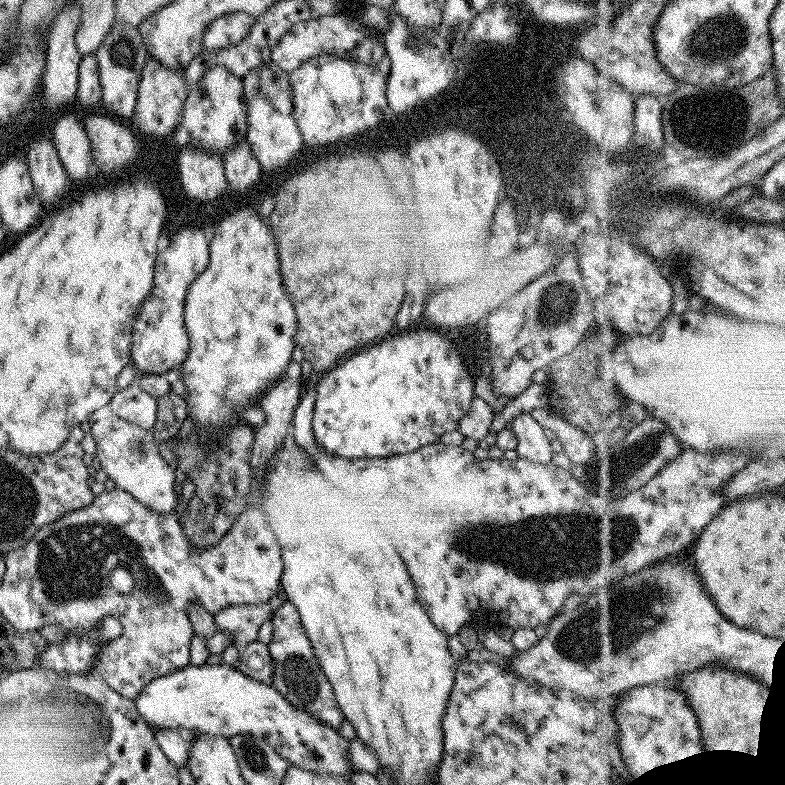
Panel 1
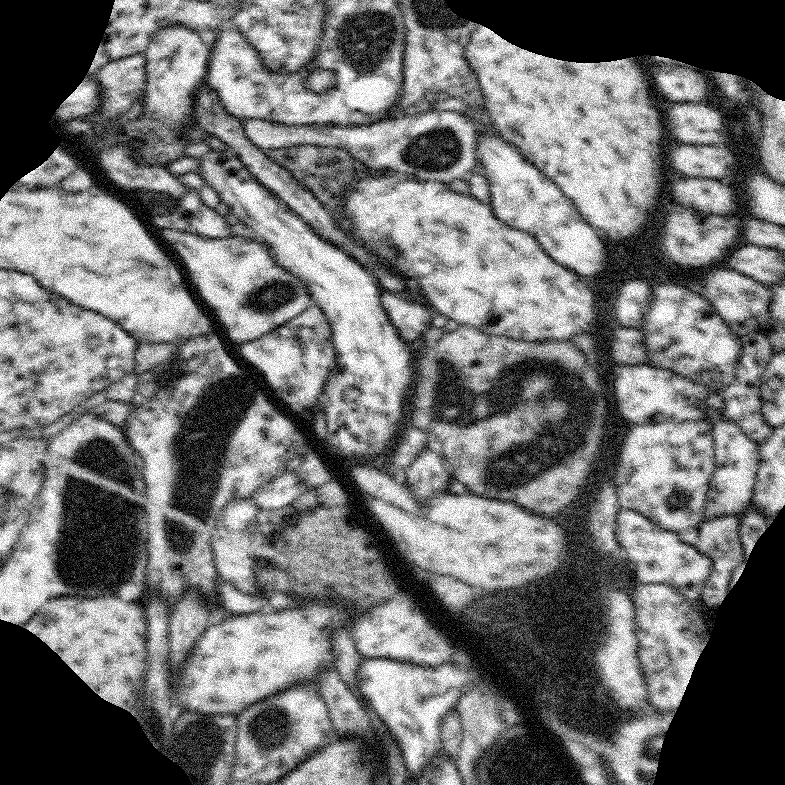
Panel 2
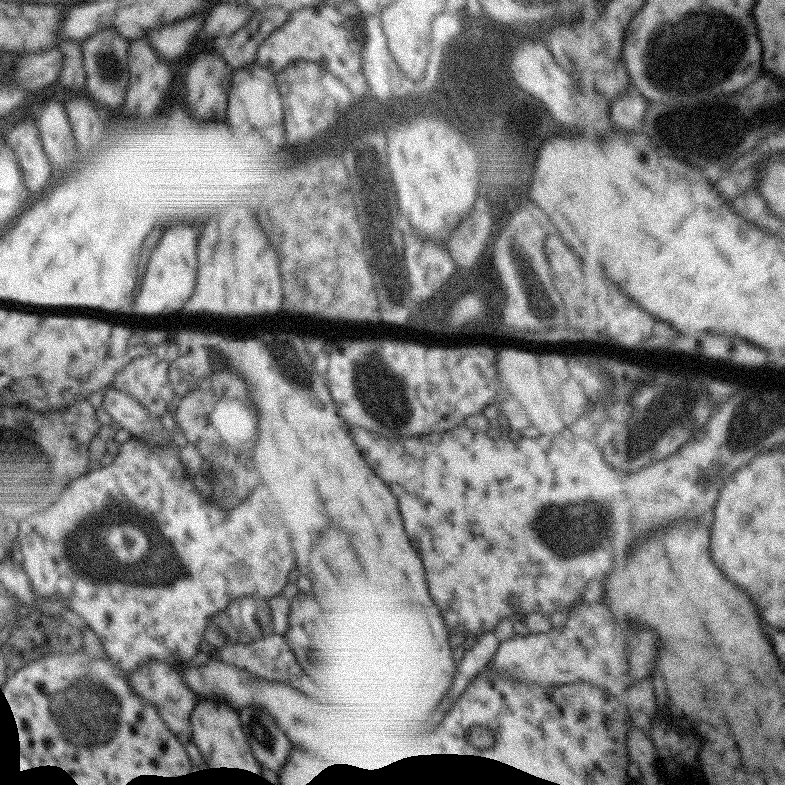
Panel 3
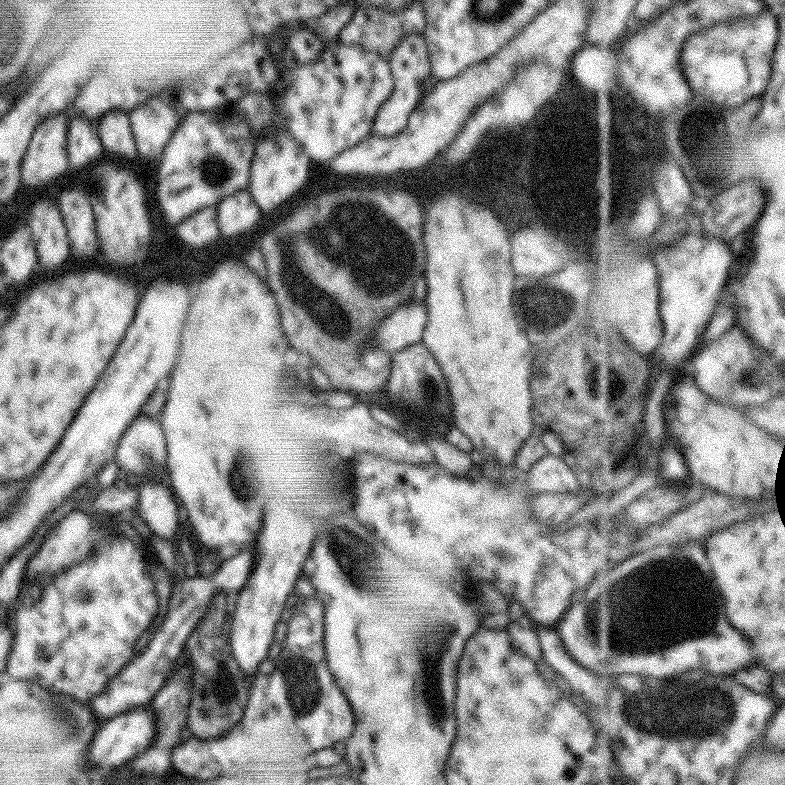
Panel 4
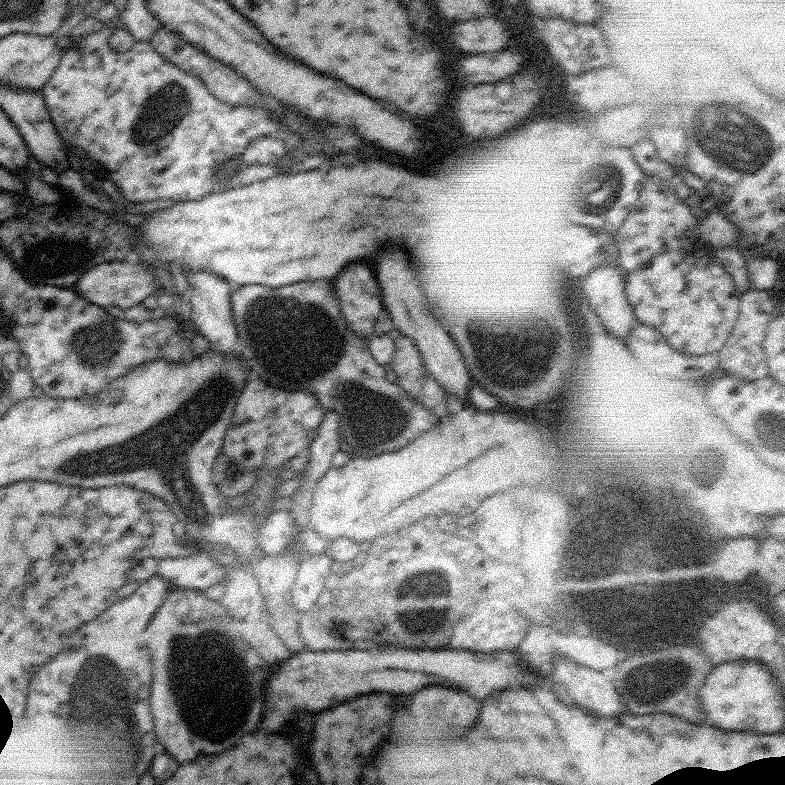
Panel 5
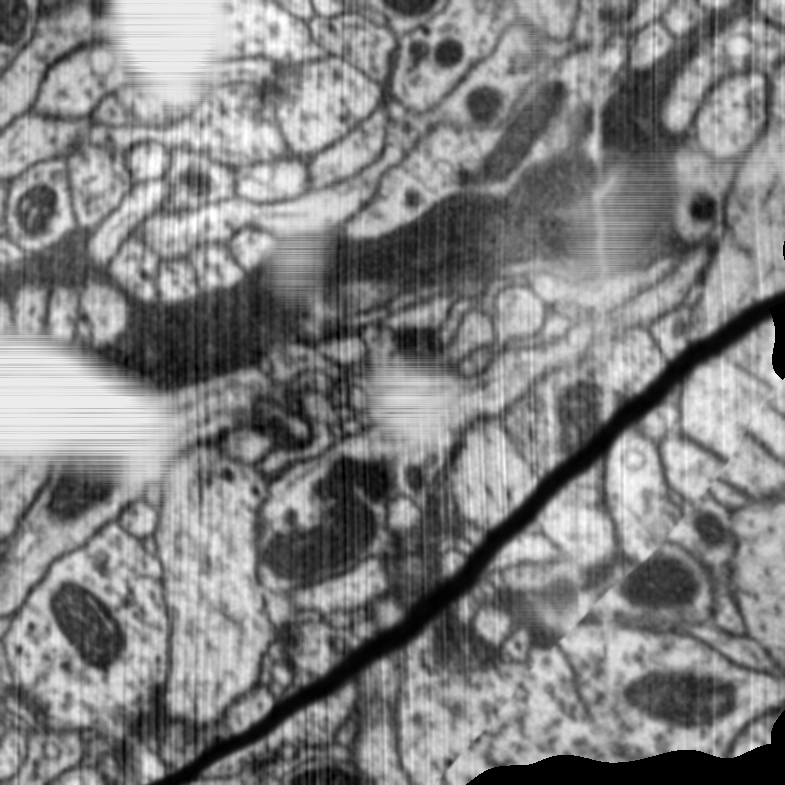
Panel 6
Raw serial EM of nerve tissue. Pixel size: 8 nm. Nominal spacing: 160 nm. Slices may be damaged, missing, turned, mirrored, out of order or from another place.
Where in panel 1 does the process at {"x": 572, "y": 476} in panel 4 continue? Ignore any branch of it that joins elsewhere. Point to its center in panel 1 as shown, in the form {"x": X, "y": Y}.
{"x": 532, "y": 444}

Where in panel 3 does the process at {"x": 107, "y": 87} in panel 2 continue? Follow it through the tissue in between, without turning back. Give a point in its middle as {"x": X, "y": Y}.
{"x": 156, "y": 682}

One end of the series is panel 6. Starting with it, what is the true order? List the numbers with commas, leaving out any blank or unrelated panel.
6, 5, 4, 2, 1, 3

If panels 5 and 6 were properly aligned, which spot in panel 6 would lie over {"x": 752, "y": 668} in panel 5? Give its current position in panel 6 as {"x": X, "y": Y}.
{"x": 697, "y": 83}

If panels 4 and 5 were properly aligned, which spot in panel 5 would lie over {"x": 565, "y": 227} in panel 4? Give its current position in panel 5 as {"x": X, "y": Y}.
{"x": 576, "y": 546}

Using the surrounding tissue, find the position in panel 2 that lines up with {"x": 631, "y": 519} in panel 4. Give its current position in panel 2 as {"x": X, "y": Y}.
{"x": 189, "y": 549}

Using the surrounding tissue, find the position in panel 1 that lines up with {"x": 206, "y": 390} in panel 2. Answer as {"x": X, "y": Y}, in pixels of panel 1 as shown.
{"x": 481, "y": 570}

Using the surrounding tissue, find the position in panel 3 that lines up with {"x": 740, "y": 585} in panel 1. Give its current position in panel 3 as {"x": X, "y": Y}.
{"x": 756, "y": 570}

